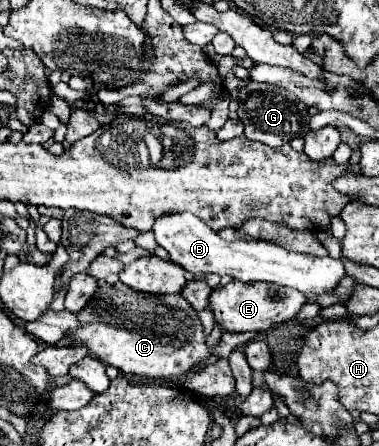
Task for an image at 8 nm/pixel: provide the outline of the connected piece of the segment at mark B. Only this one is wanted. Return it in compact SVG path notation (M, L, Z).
M174 212L164 214L152 228L156 242L170 252L172 262L180 264L184 270L202 276L206 272L216 272L220 276L228 274L240 282L274 282L280 286L290 286L306 296L308 302L316 302L318 296L332 292L338 282L346 276L342 260L334 260L330 256L318 258L310 254L288 252L282 246L272 242L224 242L210 226L206 226L200 218L190 212Z

